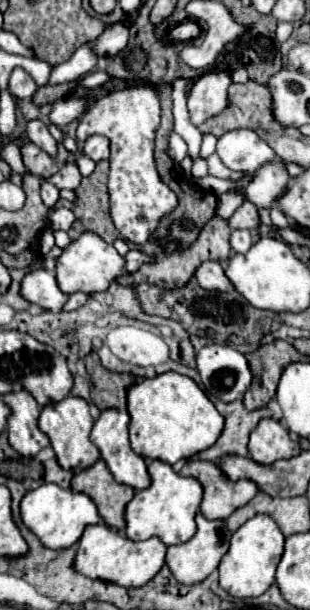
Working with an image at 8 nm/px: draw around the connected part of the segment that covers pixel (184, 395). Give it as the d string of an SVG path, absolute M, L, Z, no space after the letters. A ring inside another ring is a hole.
M174 371L132 385L128 389L128 413L132 449L144 459L158 459L170 465L212 447L222 433L222 415L218 415L214 403L194 379Z

